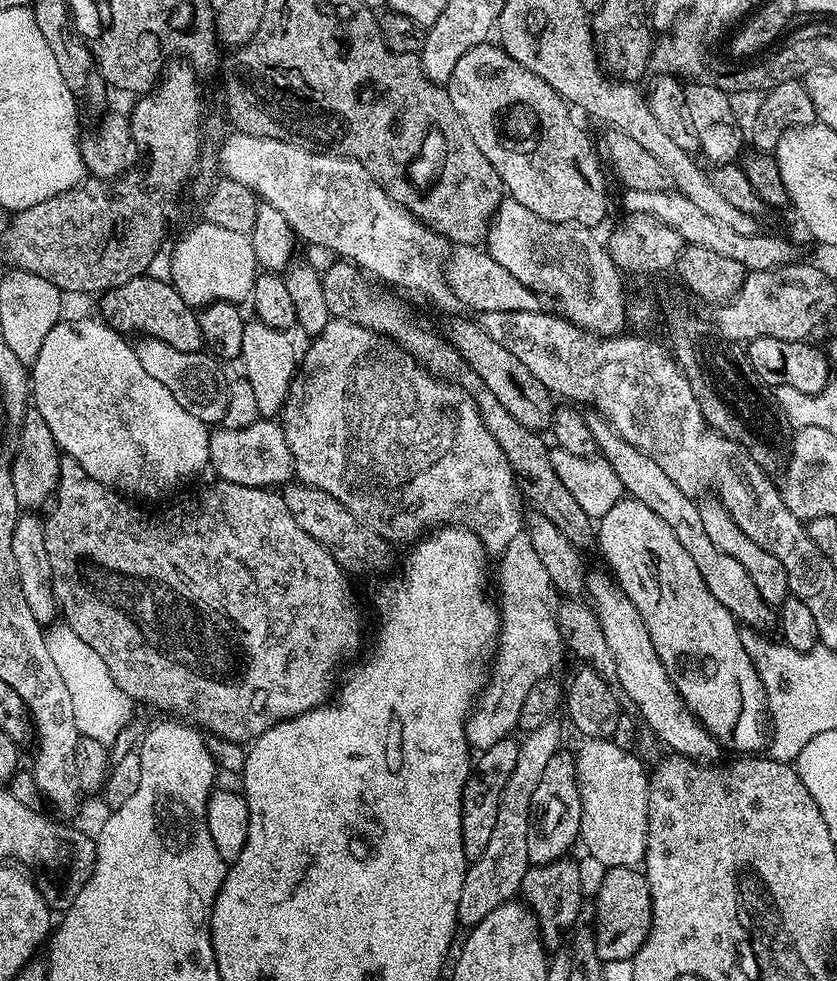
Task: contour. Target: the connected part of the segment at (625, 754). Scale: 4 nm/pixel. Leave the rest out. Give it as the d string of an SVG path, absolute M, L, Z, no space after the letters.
M588 738L574 752L576 783L580 792L580 835L583 851L592 855L605 867L639 867L644 861L646 838L648 837L648 777L640 760L631 756L627 748L619 748L609 738Z

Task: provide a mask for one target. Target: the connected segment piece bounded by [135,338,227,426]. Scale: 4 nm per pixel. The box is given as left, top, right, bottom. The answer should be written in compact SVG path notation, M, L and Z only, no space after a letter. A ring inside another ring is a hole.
M141 339L135 345L138 362L142 362L142 370L150 374L150 378L158 378L170 394L174 394L174 402L186 410L186 414L194 414L206 426L216 426L223 421L227 410L225 389L220 389L220 380L216 377L216 368L212 365L213 357L203 351L187 352L174 350L161 340ZM212 359L212 360L211 360Z

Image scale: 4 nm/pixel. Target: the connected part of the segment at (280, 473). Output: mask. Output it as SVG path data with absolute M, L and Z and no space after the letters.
M257 418L242 429L217 427L208 437L207 448L207 463L210 468L212 464L221 481L251 488L266 488L283 485L289 479L287 476L290 476L292 455L284 441L283 427L275 419Z

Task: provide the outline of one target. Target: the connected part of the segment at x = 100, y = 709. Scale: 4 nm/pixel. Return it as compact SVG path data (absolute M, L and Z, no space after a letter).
M59 623L47 629L44 644L52 654L62 682L66 682L66 690L70 690L70 702L74 702L74 722L80 735L94 738L96 732L92 732L92 728L104 728L104 720L108 720L108 700L123 700L126 697L114 678L110 678L106 662L102 662L102 658L98 658L98 654L90 650L90 646L86 646L86 642L82 642L82 638L78 638L67 623Z

